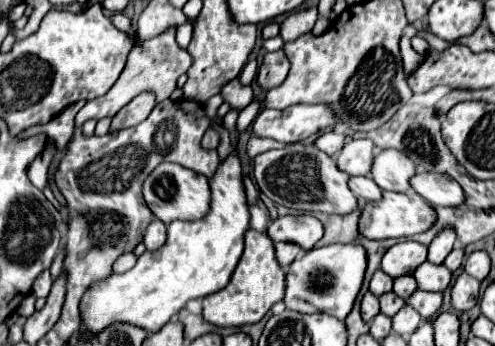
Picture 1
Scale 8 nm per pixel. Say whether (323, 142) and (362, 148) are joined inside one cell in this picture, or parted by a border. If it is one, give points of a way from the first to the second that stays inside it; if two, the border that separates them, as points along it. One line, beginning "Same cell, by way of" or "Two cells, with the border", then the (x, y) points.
Two cells, with the border (335, 158), (335, 156), (338, 156), (340, 154), (342, 147), (345, 145), (346, 139)

